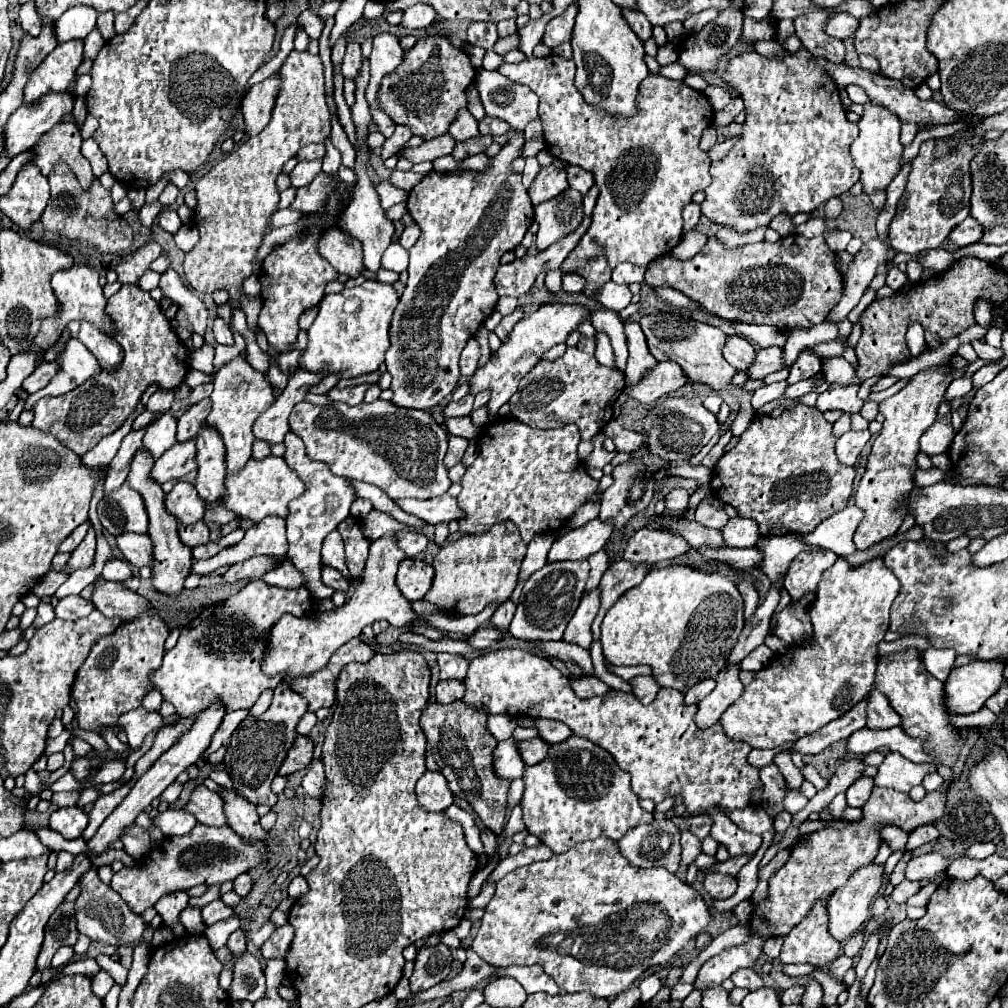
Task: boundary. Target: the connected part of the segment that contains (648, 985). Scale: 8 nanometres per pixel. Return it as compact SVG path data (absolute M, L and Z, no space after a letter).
M649 975L649 977L645 977L643 981L641 981L641 985L639 985L639 989L641 989L641 1001L643 1003L649 1003L655 995L657 995L657 991L663 987L663 983L661 983L661 979L657 977L657 975Z

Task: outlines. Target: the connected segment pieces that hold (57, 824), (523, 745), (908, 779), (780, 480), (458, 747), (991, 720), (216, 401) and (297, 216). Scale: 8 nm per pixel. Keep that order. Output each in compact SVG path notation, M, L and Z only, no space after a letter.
M63 807L51 813L49 829L61 833L65 839L77 839L87 827L87 813L81 807Z
M541 737L529 739L529 741L519 741L517 749L521 753L521 759L525 765L535 765L547 757L547 743L541 741Z
M889 751L883 759L883 763L877 767L877 775L873 777L877 787L891 787L895 791L909 793L911 787L919 785L927 773L933 773L933 765L919 765L905 761L899 753Z
M797 403L785 409L779 417L771 415L755 415L747 427L747 431L739 437L737 445L725 453L713 469L711 493L737 509L741 517L751 517L759 525L759 533L763 537L797 533L811 533L823 519L839 513L847 507L849 497L853 493L855 469L843 465L835 455L833 425L823 419L823 413L817 407L807 407Z
M459 699L449 705L437 705L437 703L427 705L419 725L427 737L427 761L425 761L427 769L439 771L443 777L447 777L455 797L469 801L473 811L481 817L483 825L491 829L495 835L501 835L507 809L509 783L501 781L493 773L491 759L497 741L487 731L485 721L487 713L481 713L479 709L469 709L469 705L465 705Z
M983 707L980 711L967 714L967 715L955 715L951 718L951 725L956 728L963 728L963 727L978 727L978 728L985 728L992 726L996 721L996 714L993 713L991 710Z
M243 355L231 359L229 363L221 365L215 373L215 381L213 381L213 393L211 393L211 413L207 417L209 425L215 425L215 429L221 433L225 447L227 447L227 471L237 471L241 469L241 465L245 465L245 461L249 461L251 457L251 445L255 441L253 437L253 421L269 409L269 405L275 401L273 399L273 391L265 379L263 373L255 371Z
M290 208L280 209L273 215L271 219L271 225L267 228L266 233L269 231L279 228L288 224L296 223L303 217L303 213L293 210Z

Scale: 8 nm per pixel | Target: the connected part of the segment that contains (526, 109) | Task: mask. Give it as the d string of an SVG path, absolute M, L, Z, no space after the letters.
M481 69L477 73L477 89L485 113L507 121L515 131L523 131L539 115L539 97L529 87L513 83L497 71Z

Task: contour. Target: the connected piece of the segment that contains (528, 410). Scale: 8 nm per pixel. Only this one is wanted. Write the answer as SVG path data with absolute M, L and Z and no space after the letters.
M581 337L579 343L575 347L567 347L559 359L539 361L533 371L521 379L517 393L509 399L509 407L513 417L525 425L553 429L575 423L581 437L591 439L609 423L615 399L623 389L623 373L619 369L605 367L595 359L595 337Z

